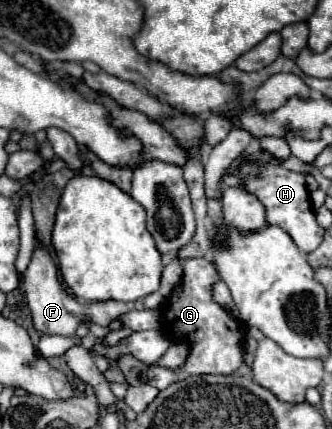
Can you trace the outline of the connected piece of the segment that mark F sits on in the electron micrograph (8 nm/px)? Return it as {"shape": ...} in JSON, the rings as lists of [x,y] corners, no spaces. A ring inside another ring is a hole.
{"shape":[[[36,248],[32,262],[28,270],[24,272],[24,282],[22,282],[22,292],[28,304],[28,310],[32,314],[32,324],[38,334],[60,334],[60,336],[74,336],[76,328],[86,320],[82,314],[82,304],[70,296],[64,286],[58,280],[58,270],[56,264],[52,262],[50,254],[44,248]]]}

